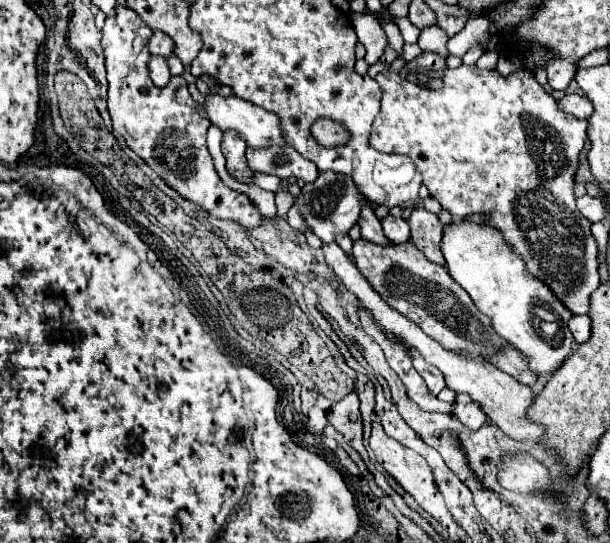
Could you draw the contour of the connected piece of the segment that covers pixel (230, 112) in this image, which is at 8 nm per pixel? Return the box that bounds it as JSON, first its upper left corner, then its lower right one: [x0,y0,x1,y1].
[201,94,285,148]

